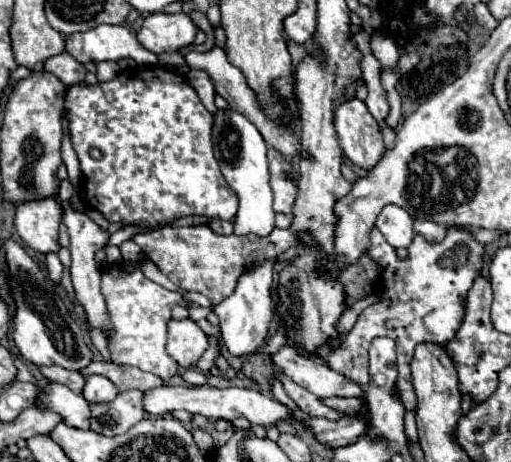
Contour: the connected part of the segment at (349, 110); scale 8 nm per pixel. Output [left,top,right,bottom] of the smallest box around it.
[333,98,383,168]

